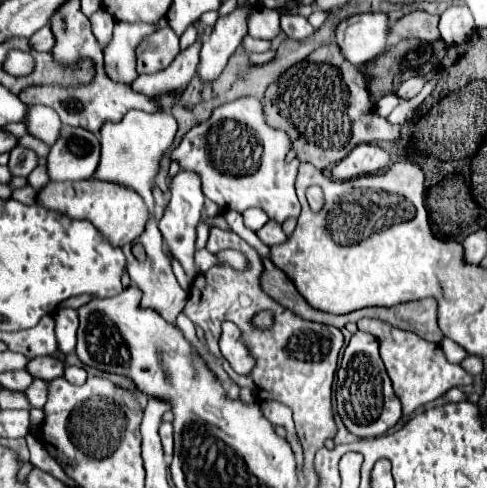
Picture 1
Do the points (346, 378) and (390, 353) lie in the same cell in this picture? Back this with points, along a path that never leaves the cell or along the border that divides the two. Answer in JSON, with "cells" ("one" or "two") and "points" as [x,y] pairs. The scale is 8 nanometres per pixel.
{"cells":"two","points":[[359,330],[372,334],[377,339],[377,342],[379,342],[381,360],[383,360],[387,374],[391,379],[393,390],[401,401],[403,415]]}

